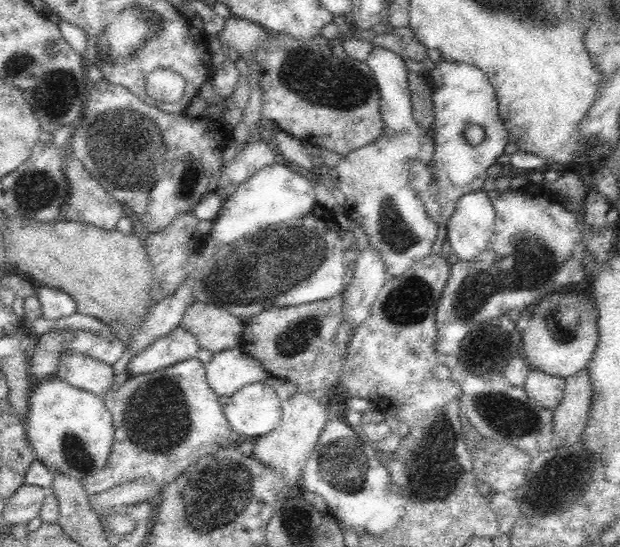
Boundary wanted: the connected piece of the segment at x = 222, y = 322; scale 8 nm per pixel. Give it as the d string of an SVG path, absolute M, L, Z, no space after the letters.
M192 302L188 305L179 324L183 330L189 332L196 339L200 349L210 350L214 353L241 347L244 325L245 321L239 316L234 316L231 312L218 308L213 304L204 304L202 302Z

